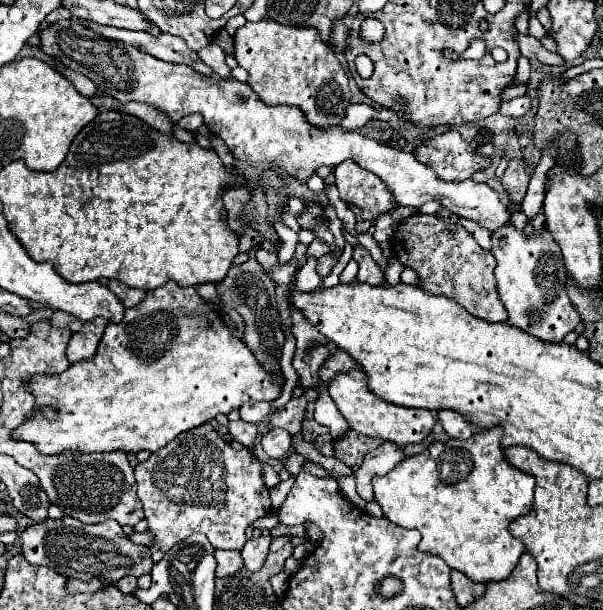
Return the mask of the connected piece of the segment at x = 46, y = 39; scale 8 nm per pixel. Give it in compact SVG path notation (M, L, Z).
M62 19L38 33L40 51L50 57L68 57L72 69L80 69L88 79L92 79L104 95L126 101L142 101L154 105L168 113L168 117L178 123L184 115L202 113L206 127L224 139L226 147L238 161L246 163L264 163L278 169L288 171L292 177L306 183L306 179L322 165L336 167L344 159L356 161L360 167L372 171L380 177L388 191L392 193L398 205L420 207L426 201L442 201L442 205L456 213L458 217L466 217L478 221L488 231L502 227L510 219L510 211L500 203L496 191L492 191L486 183L474 183L472 179L462 183L448 183L436 177L436 173L424 163L416 161L412 153L396 151L386 143L378 143L370 137L362 137L358 131L344 131L340 125L336 127L314 127L308 123L304 111L298 107L276 105L270 107L260 101L260 97L252 91L248 83L240 83L236 79L214 79L204 77L188 65L176 65L162 59L156 59L144 51L138 51L132 45L124 45L122 41L106 39L86 27L82 27L74 19Z

